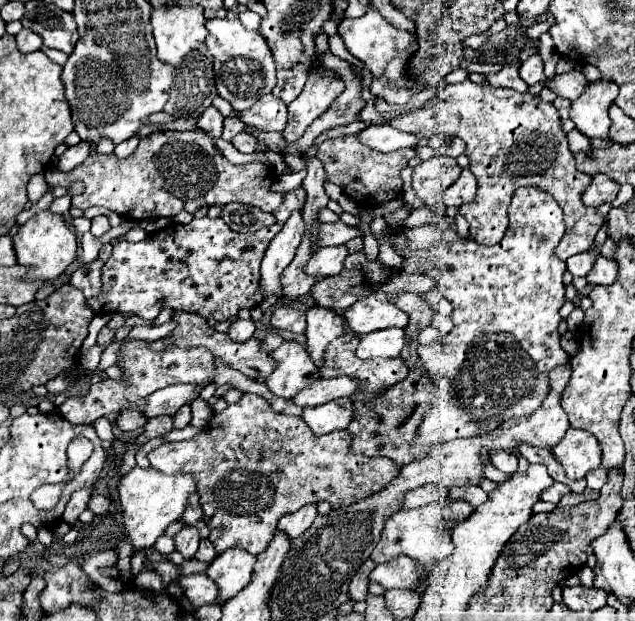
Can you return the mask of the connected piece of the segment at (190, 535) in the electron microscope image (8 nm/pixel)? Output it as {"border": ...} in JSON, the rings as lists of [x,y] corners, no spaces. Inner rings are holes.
{"border":[[[183,526],[183,530],[175,536],[175,548],[185,556],[185,558],[193,558],[199,546],[199,530],[195,526]]]}

